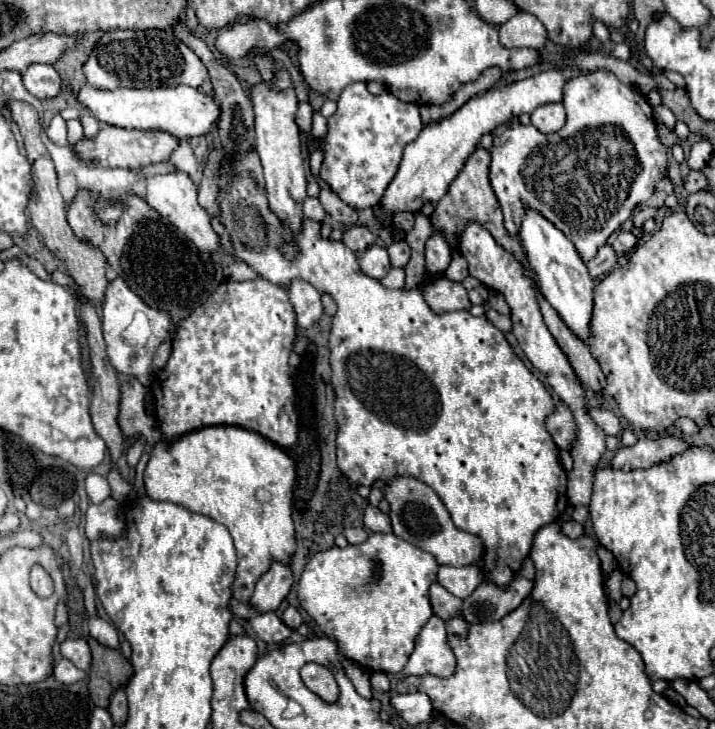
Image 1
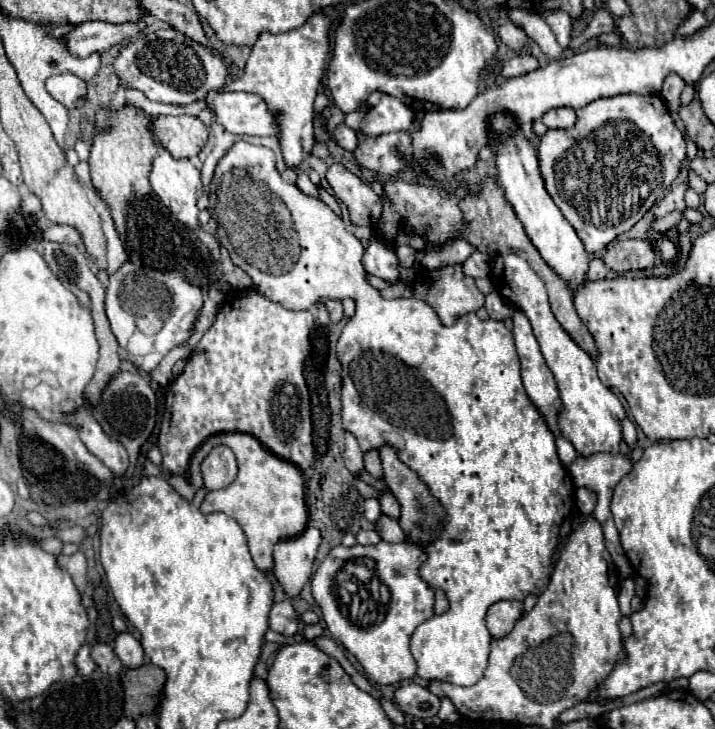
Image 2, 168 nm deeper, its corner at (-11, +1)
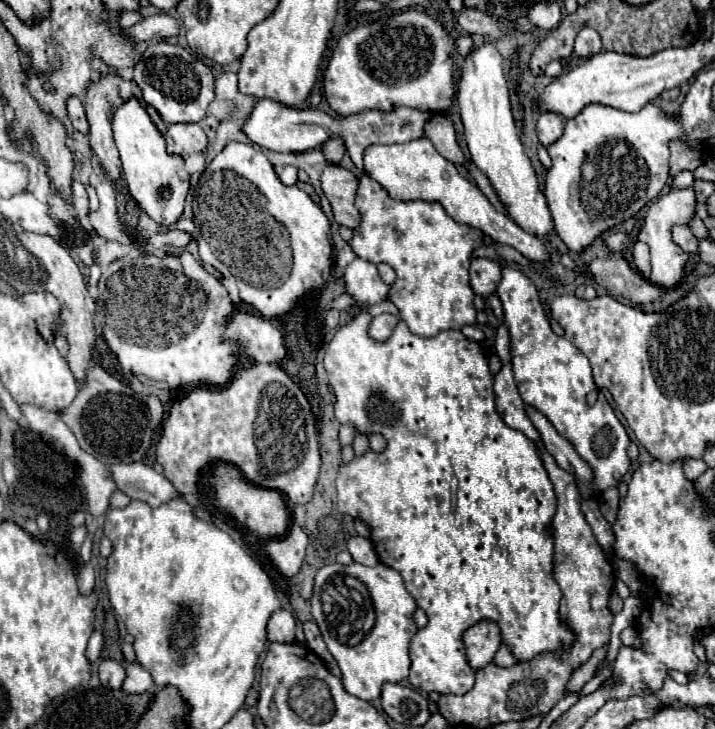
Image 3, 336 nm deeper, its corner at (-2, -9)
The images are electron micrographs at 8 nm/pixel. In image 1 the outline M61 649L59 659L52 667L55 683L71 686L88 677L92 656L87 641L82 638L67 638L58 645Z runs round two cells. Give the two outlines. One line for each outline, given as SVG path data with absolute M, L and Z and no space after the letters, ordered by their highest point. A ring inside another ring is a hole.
M67 638L58 645L61 649L59 657L69 659L69 662L75 664L82 671L89 672L92 656L87 641L82 638Z
M59 657L52 667L52 677L55 678L55 683L71 686L72 683L78 683L88 677L88 672L76 667L69 659Z

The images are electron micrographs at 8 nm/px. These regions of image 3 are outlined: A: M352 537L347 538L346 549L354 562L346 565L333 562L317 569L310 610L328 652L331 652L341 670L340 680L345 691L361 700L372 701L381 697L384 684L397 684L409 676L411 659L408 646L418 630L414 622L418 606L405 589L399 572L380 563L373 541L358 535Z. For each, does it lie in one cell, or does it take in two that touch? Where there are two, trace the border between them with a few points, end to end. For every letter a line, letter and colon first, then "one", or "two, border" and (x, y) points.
A: two, border (354, 562), (363, 563), (367, 566), (379, 563)

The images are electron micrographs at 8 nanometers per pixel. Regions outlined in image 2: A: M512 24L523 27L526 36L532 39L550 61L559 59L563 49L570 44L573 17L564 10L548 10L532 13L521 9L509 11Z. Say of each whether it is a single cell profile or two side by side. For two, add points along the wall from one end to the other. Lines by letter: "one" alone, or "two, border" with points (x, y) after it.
A: two, border (539, 14), (551, 31), (563, 48)

